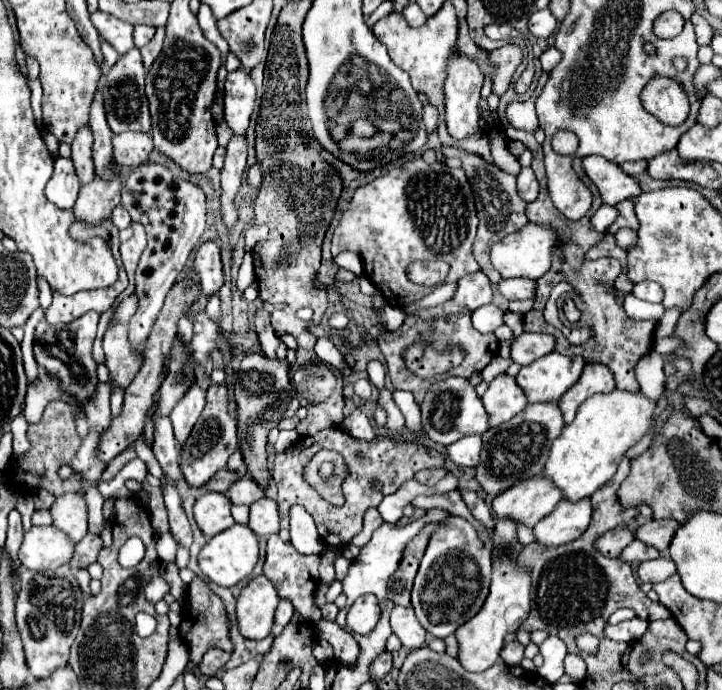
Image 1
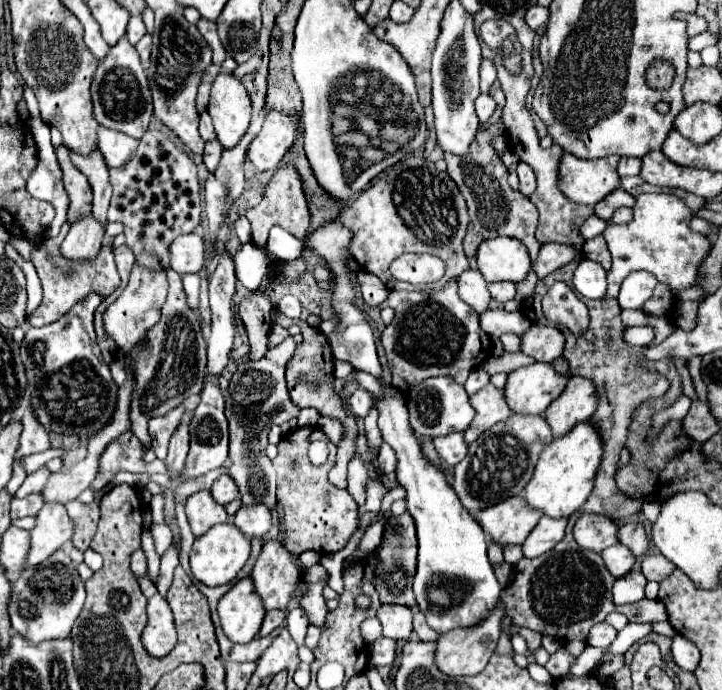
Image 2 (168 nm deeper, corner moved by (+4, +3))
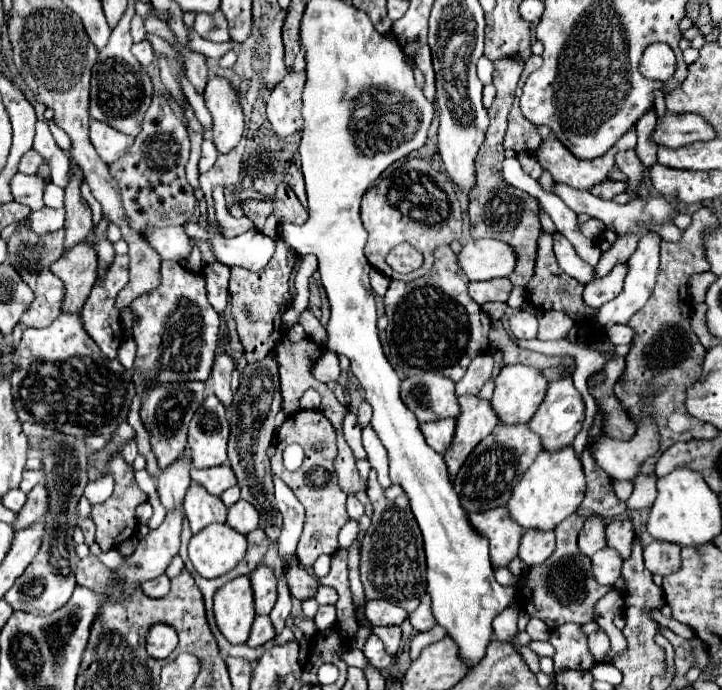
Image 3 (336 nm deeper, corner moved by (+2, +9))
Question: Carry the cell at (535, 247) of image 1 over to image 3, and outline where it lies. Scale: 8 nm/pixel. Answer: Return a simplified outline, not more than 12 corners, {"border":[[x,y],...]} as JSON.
{"border":[[497,238],[469,240],[459,264],[469,280],[509,276],[515,248]]}

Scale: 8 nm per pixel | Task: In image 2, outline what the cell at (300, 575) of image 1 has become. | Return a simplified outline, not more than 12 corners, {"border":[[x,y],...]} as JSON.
{"border":[[277,540],[265,542],[251,580],[269,612],[289,604],[301,574]]}

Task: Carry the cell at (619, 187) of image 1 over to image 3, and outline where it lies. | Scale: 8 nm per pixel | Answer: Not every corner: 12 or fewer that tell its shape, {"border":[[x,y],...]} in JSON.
{"border":[[635,128],[607,154],[581,160],[549,136],[539,164],[555,182],[589,190],[609,176],[615,154],[635,148]]}

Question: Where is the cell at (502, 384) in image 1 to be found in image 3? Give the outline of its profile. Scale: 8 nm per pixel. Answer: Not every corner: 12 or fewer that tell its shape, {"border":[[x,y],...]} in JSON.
{"border":[[459,396],[463,412],[445,452],[451,478],[499,424],[489,400]]}

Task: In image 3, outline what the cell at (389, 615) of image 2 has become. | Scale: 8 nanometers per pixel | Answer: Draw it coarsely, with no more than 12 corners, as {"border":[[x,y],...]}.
{"border":[[371,600],[365,616],[373,626],[401,626],[407,612],[387,600]]}

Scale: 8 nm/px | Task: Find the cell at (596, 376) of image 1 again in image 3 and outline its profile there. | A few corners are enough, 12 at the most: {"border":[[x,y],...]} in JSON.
{"border":[[573,380],[549,384],[529,428],[545,450],[573,442],[585,402]]}

